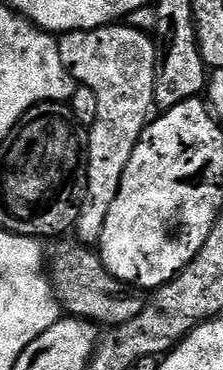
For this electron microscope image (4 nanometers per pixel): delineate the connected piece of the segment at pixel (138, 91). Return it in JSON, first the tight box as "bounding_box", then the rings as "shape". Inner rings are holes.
{"bounding_box":[58,25,155,245],"shape":[[[108,25],[88,31],[68,31],[58,36],[61,65],[65,65],[67,74],[76,84],[93,89],[97,93],[97,119],[85,135],[85,175],[87,171],[87,192],[82,192],[79,203],[79,216],[73,231],[78,242],[84,245],[94,244],[105,227],[105,217],[109,215],[109,205],[117,197],[125,165],[133,157],[133,149],[139,144],[144,127],[155,107],[153,85],[155,84],[155,45],[152,36],[145,31],[138,31],[130,25]]]}

